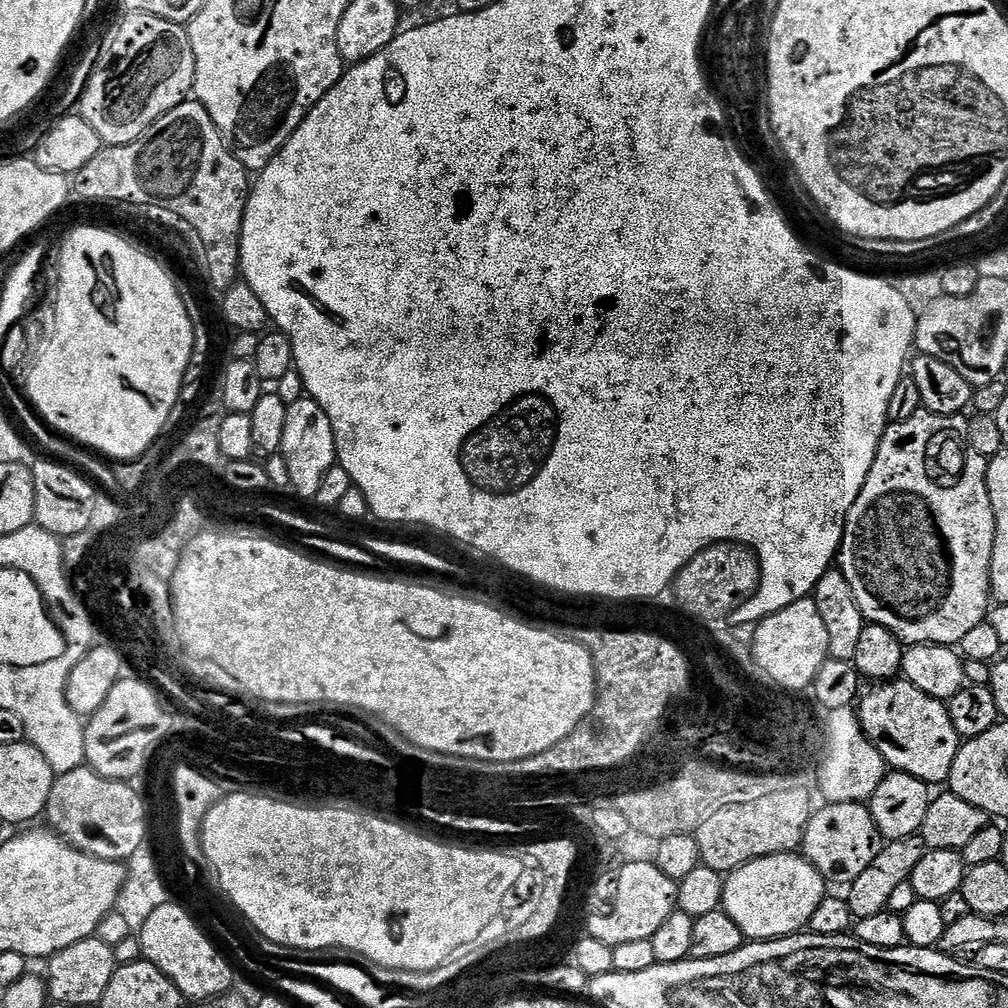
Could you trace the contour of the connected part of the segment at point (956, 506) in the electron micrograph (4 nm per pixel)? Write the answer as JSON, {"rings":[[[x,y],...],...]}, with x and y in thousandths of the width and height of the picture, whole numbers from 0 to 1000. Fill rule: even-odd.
{"rings":[[[920,407],[908,409],[903,415],[899,415],[890,421],[882,420],[877,427],[877,434],[873,436],[873,441],[869,447],[867,454],[867,462],[863,462],[863,470],[859,474],[859,478],[855,482],[855,486],[851,490],[851,494],[847,498],[847,502],[841,511],[841,517],[837,523],[837,533],[833,539],[831,549],[831,565],[839,573],[839,577],[843,577],[843,585],[847,589],[847,593],[851,597],[854,609],[857,610],[858,616],[862,619],[870,619],[879,625],[883,625],[883,629],[887,629],[892,633],[894,639],[904,641],[907,639],[938,639],[941,641],[951,640],[954,633],[958,633],[958,629],[962,629],[962,625],[966,625],[966,621],[977,618],[978,612],[982,606],[982,596],[984,595],[984,551],[986,550],[986,534],[988,533],[988,515],[986,514],[986,506],[982,498],[982,490],[980,489],[980,456],[974,450],[970,450],[969,446],[963,442],[959,436],[961,418],[955,412],[951,413],[932,413]],[[854,520],[857,523],[857,533],[853,536],[853,541],[849,544],[849,523]]]}

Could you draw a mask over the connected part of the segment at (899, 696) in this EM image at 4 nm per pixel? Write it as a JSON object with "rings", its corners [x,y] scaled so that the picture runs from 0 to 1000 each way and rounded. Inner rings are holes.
{"rings":[[[896,673],[873,677],[862,683],[865,684],[862,687],[860,684],[852,695],[851,709],[855,724],[873,746],[880,761],[903,768],[922,780],[936,779],[954,737],[940,706],[940,698],[923,692],[923,688],[915,688],[911,681]]]}

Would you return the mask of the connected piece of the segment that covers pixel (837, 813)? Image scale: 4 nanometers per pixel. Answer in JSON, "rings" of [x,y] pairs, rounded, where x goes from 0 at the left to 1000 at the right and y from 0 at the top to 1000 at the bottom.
{"rings":[[[818,797],[815,802],[814,806],[813,803],[807,805],[806,814],[800,819],[796,848],[813,864],[822,878],[846,877],[851,867],[855,867],[855,863],[871,851],[875,840],[875,830],[865,811],[864,801],[856,797]]]}

